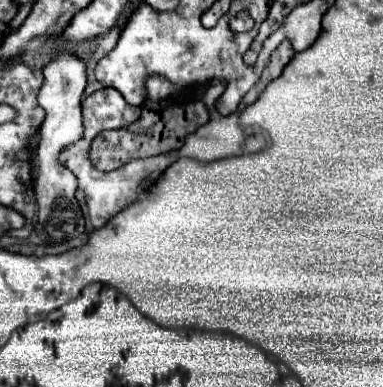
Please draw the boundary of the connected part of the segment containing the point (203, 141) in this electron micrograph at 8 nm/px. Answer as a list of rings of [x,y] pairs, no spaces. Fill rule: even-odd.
[[[216,83],[210,85],[206,93],[202,93],[202,101],[210,111],[210,121],[188,135],[191,138],[185,138],[184,145],[178,150],[179,156],[198,159],[198,161],[214,161],[242,153],[244,133],[238,125],[238,115],[234,113],[222,117],[214,107],[222,91],[224,91],[224,83]]]

